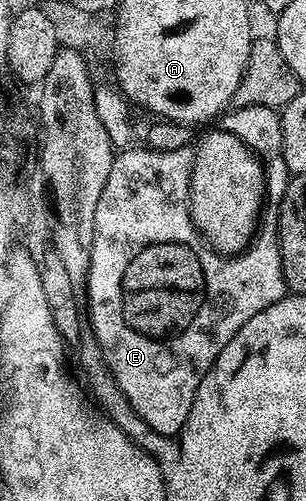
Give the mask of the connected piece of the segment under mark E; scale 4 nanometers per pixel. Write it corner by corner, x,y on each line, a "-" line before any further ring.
262,106
232,108
223,115
222,128
226,133
232,133
238,140
244,142
260,159
264,168
266,201
263,203
258,229
252,241
239,254
231,256
220,254
219,251
209,246
192,222
188,207
188,189
191,186
191,170
195,162
196,151
191,145
175,148
174,151
149,148
142,148
142,150
121,149
112,159
110,176
106,179
106,188
102,188
102,196
98,196
98,212
94,212
94,248
90,252
86,314
104,353
106,364
110,368
114,380
118,380
118,388
122,388
122,392
126,392
126,400
130,400
134,412
138,412
138,416
142,416
142,420
146,420
146,424
150,424
150,428
154,428
154,432
165,436
179,435
182,424
186,424
186,416
190,416
190,404
194,404
194,392
198,392
198,384
202,384
202,376
206,376
206,372
210,372
214,360
218,360
218,352
222,352
222,348
226,348
226,344
230,344
234,332
238,332
238,328
242,328
242,324
246,324
246,320
250,320
250,316
258,316
258,312
262,312
262,308
270,308
270,304
278,304
278,300
282,300
286,293
282,276
282,256
278,248
278,212
282,204
282,196
286,196
286,184
290,175
286,168
286,160
282,156
280,110

